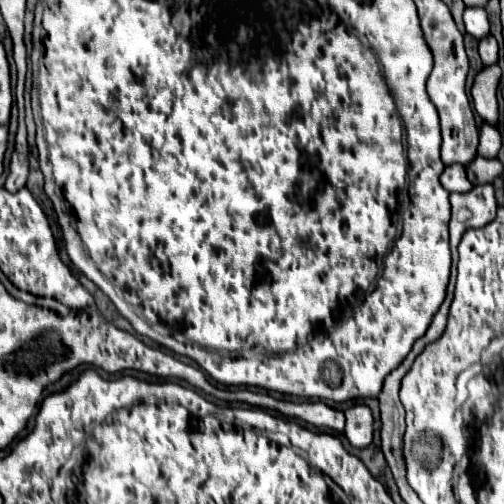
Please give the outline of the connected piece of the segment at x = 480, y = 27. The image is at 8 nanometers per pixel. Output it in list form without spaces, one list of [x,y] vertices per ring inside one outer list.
[[[466,8],[464,10],[464,26],[474,38],[484,38],[490,34],[490,20],[484,8]]]

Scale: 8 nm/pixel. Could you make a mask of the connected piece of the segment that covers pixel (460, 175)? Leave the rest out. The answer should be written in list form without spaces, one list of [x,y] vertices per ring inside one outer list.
[[[452,164],[452,166],[446,166],[442,176],[440,176],[440,182],[442,186],[452,194],[466,194],[470,192],[474,186],[472,182],[466,178],[466,168],[462,164]]]

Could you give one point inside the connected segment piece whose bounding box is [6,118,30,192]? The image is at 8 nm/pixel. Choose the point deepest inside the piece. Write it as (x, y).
(19, 170)

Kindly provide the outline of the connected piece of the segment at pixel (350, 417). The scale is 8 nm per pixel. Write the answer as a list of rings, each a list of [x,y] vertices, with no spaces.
[[[356,404],[346,412],[346,428],[344,434],[354,448],[366,448],[372,442],[374,434],[374,418],[366,404]]]

